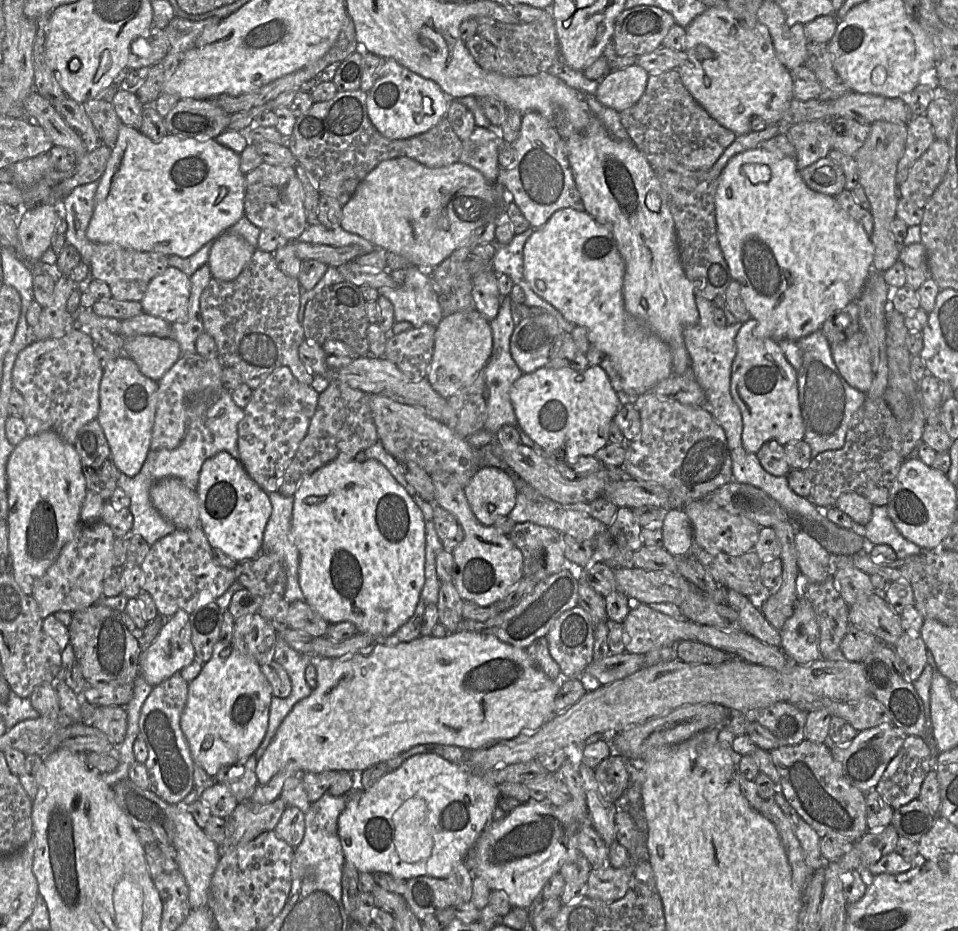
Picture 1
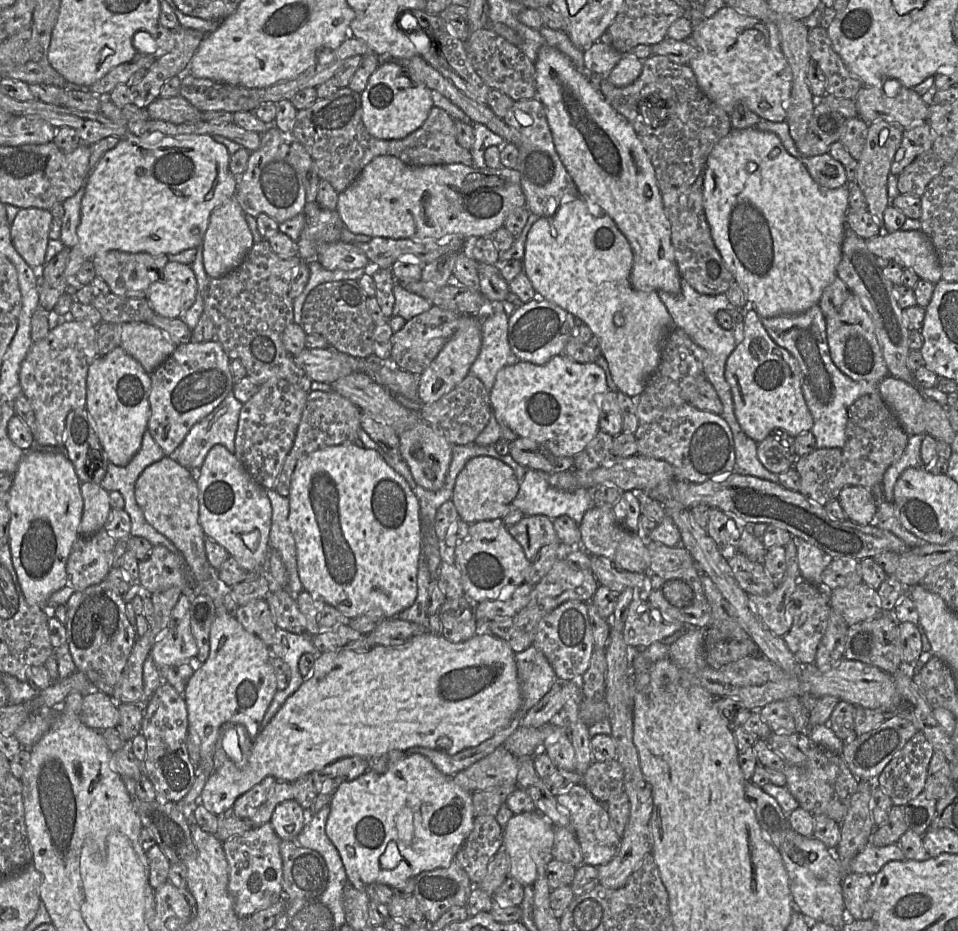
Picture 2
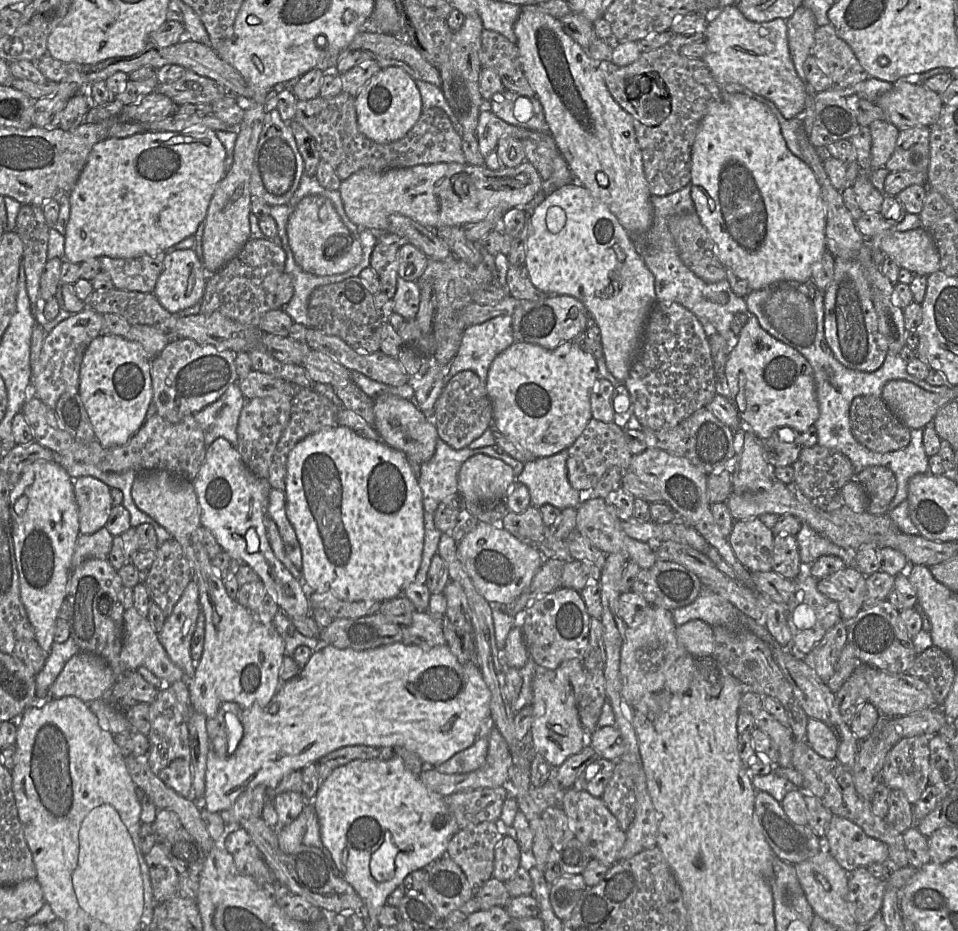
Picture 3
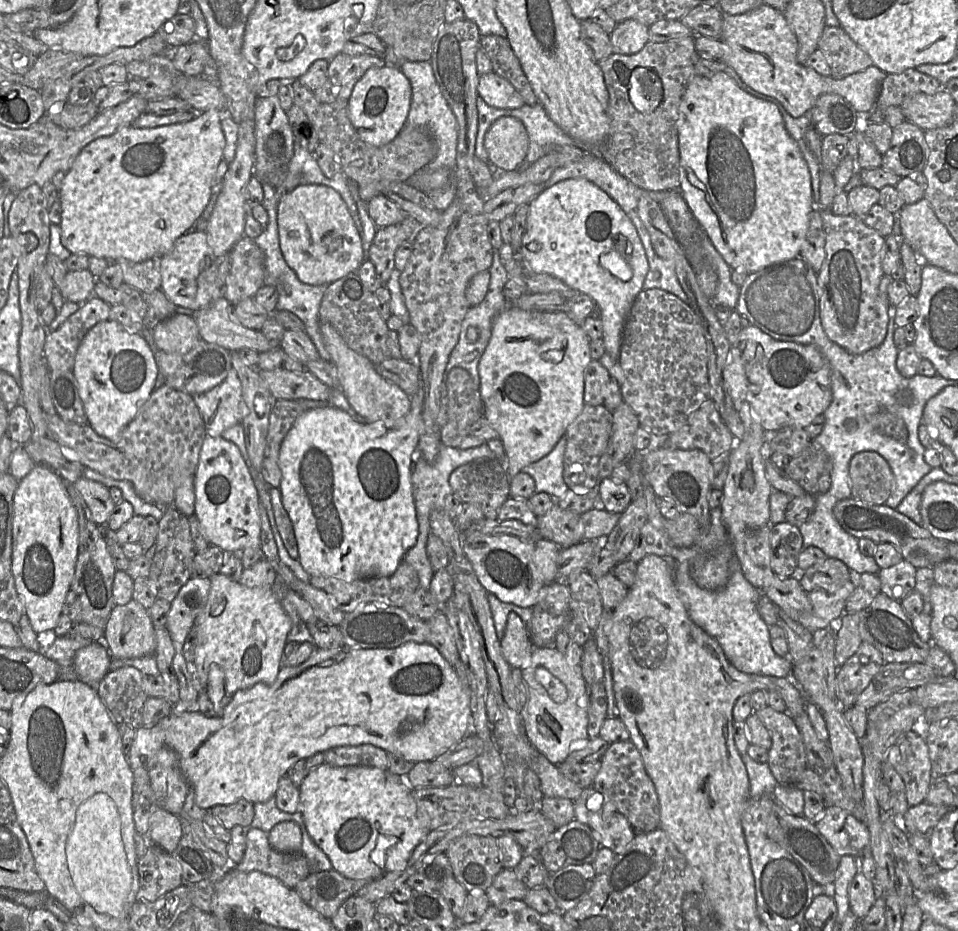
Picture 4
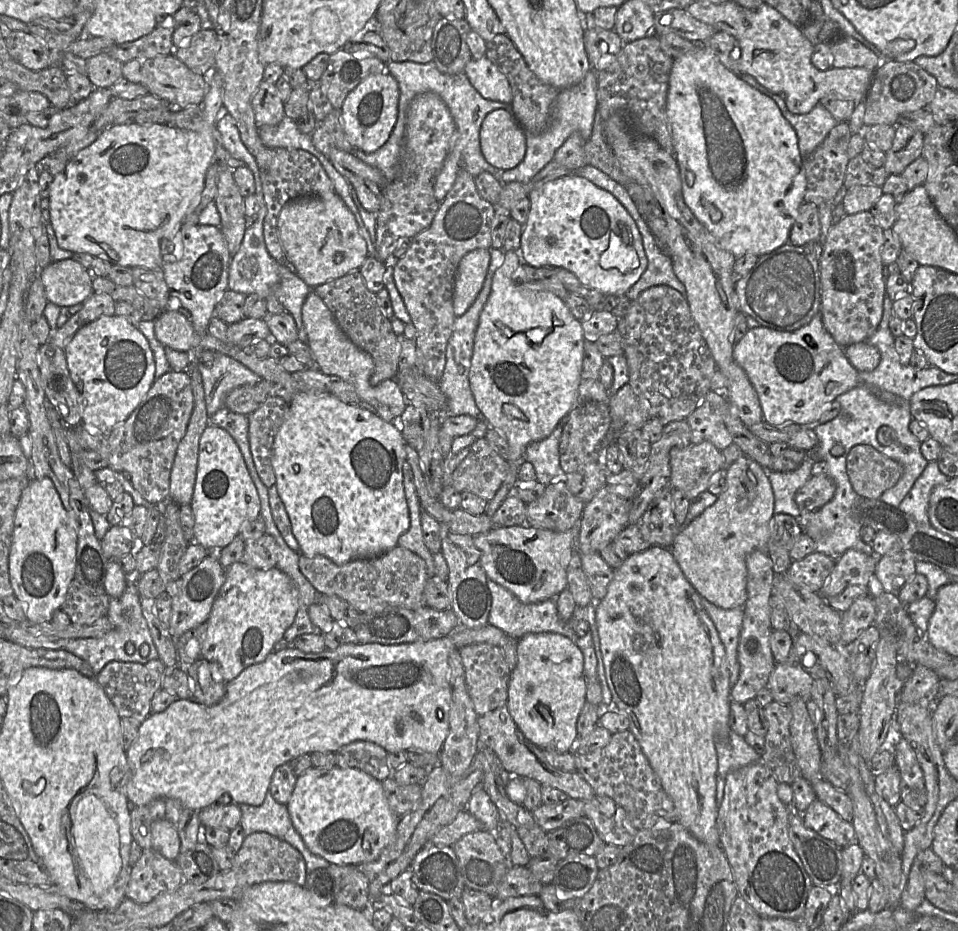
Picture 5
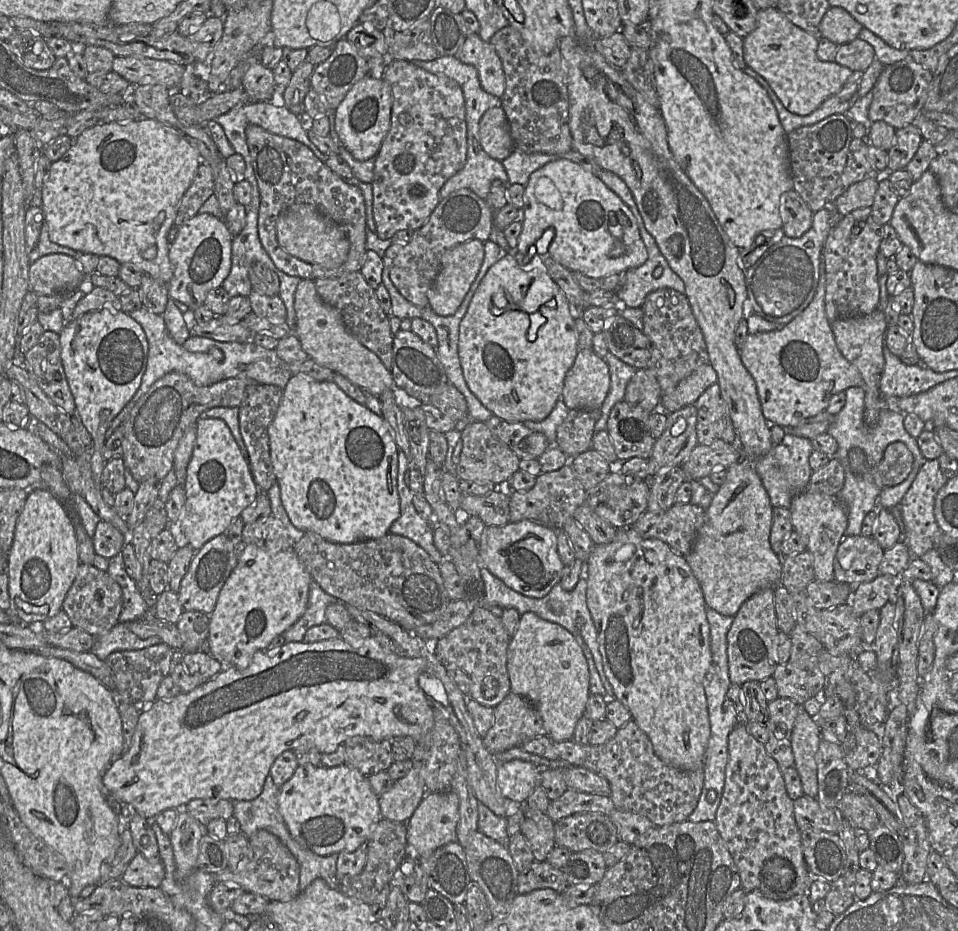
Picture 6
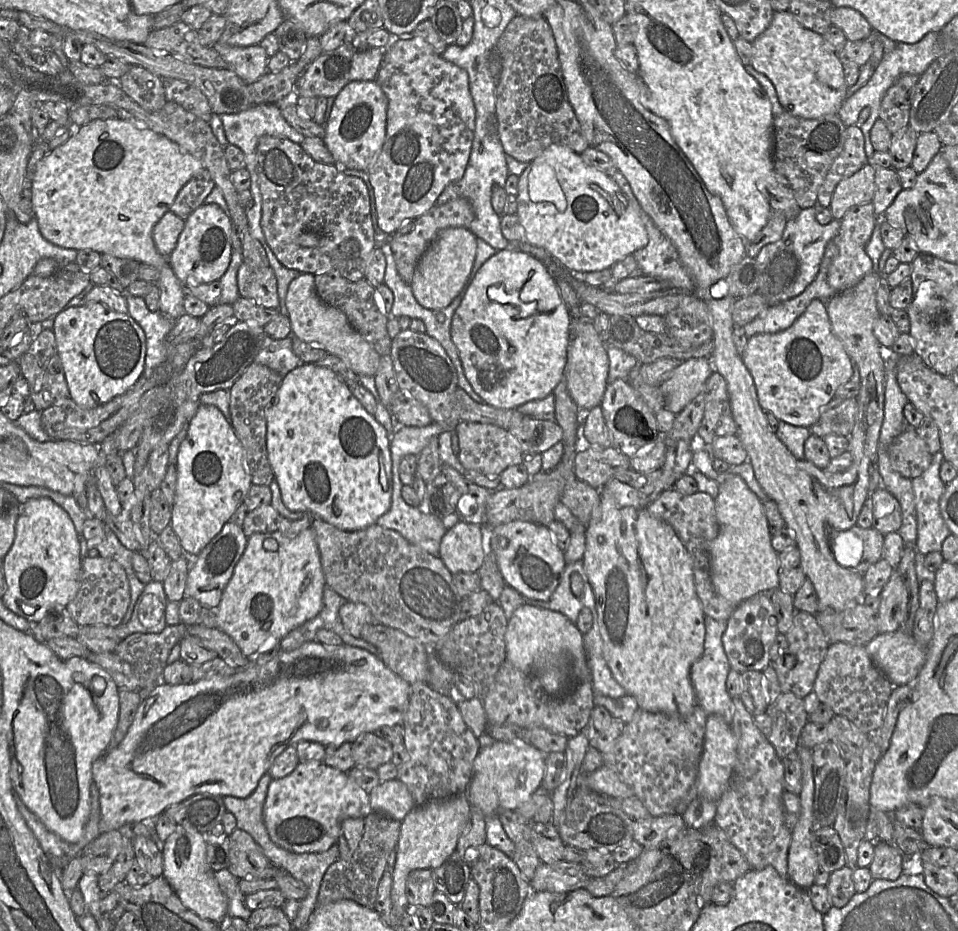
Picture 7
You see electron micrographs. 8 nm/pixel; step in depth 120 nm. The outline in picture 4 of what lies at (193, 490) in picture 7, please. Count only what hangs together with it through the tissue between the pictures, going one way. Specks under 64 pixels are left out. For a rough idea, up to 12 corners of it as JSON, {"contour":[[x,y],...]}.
{"contour":[[206,435],[195,516],[210,545],[261,548],[259,497],[239,448]]}

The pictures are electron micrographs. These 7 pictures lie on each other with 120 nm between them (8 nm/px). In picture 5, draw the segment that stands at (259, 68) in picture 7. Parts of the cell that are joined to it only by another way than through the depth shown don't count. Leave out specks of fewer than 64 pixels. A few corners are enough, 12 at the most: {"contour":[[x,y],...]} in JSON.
{"contour":[[262,81],[252,98],[255,123],[286,116],[276,85]]}

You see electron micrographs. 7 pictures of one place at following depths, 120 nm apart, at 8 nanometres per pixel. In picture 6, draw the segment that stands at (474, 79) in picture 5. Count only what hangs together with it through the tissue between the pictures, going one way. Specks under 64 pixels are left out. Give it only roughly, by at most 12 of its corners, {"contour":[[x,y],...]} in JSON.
{"contour":[[467,35],[456,57],[474,66],[482,88],[501,99],[502,61],[491,43]]}

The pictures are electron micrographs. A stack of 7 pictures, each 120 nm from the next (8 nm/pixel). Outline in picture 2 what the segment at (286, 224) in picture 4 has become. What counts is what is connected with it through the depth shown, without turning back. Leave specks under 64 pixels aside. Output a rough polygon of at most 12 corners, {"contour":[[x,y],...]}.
{"contour":[[352,243],[322,244],[318,261],[327,270],[367,267],[369,258]]}

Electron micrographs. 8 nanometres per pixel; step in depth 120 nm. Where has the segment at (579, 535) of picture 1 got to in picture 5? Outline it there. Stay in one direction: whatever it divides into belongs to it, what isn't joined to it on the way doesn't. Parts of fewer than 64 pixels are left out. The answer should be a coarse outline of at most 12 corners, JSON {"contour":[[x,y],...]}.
{"contour":[[569,415],[547,438],[532,442],[524,461],[546,486],[567,480],[559,442]]}

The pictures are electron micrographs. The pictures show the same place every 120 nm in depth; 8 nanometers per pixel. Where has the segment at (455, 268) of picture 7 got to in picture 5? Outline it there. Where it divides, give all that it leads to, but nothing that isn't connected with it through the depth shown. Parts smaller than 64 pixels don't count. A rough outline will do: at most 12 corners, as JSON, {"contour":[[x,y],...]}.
{"contour":[[478,248],[459,262],[453,308],[463,315],[483,288],[490,252]]}

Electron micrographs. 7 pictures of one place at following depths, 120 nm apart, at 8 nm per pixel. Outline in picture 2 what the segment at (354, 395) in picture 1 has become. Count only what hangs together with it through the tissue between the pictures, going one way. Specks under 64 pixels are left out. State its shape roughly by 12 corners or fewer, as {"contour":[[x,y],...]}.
{"contour":[[331,389],[308,392],[274,490],[289,496],[304,456],[355,443],[361,410]]}

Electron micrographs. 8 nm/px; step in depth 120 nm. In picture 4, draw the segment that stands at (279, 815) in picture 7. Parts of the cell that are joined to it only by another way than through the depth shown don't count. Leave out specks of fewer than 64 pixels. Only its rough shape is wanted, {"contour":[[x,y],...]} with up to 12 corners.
{"contour":[[323,763],[299,811],[333,869],[376,880],[430,831],[411,787]]}

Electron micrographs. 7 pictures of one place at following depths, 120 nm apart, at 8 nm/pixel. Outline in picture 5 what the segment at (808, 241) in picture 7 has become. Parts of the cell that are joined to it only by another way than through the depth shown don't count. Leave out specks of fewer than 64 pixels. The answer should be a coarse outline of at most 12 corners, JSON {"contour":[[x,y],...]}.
{"contour":[[820,242],[786,243],[735,284],[740,311],[793,332],[821,313]]}

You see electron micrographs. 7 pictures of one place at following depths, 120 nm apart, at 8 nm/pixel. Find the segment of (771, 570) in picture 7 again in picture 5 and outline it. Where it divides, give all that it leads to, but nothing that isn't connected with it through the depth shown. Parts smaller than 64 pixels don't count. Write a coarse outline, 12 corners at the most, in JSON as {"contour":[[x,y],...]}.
{"contour":[[739,457],[672,554],[722,609],[748,598],[746,557],[767,551],[767,469]]}

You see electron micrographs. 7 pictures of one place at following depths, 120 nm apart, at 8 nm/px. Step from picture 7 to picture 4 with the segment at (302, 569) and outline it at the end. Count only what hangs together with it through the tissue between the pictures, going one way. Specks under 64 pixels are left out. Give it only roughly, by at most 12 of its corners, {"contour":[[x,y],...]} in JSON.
{"contour":[[219,573],[193,664],[225,693],[276,681],[291,619],[272,588]]}

